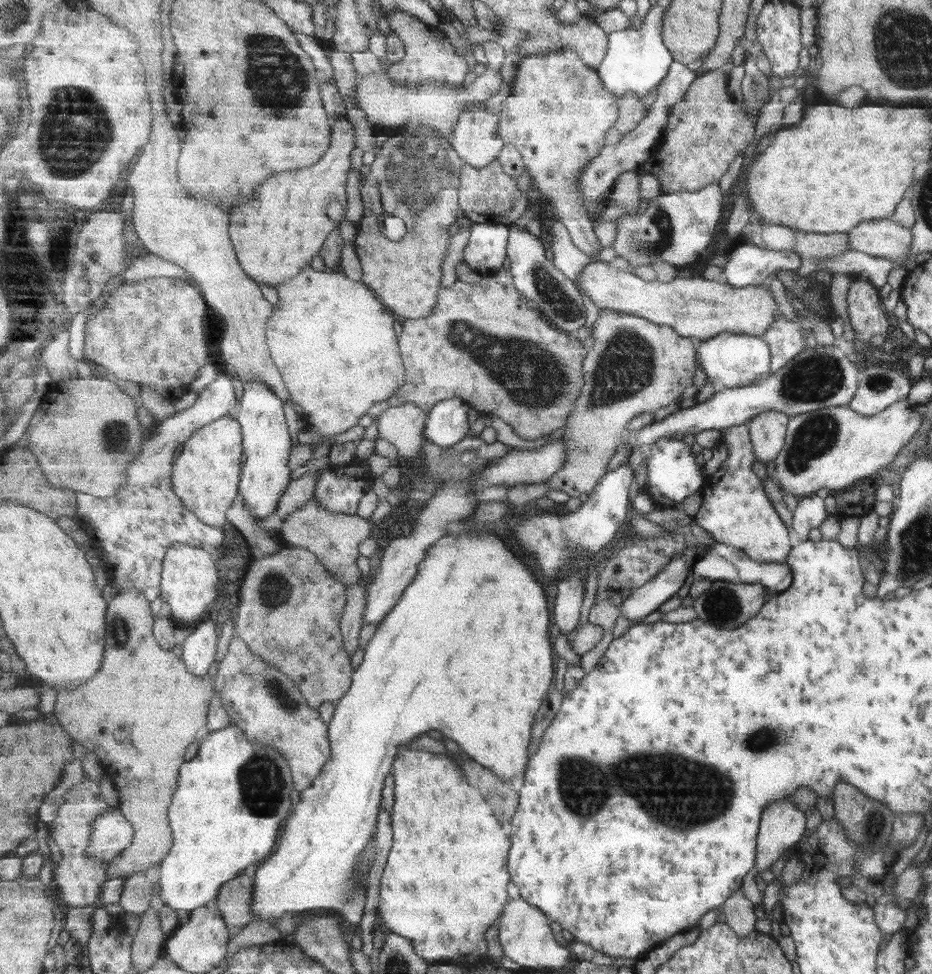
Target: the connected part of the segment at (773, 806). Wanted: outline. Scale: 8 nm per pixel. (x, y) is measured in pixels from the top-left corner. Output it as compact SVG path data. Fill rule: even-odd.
M789 796L770 802L760 814L756 834L755 870L770 869L805 832L803 811L796 808Z

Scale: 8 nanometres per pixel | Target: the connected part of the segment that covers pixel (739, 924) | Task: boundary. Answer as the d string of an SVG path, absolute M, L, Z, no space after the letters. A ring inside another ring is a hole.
M738 888L723 902L723 906L719 907L720 913L725 917L725 923L739 937L747 937L751 934L755 924L756 917L753 916L753 908L749 900Z

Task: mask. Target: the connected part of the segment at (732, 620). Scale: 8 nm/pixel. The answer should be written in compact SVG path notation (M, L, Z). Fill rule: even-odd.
M713 580L705 594L692 599L693 617L723 629L737 628L759 612L766 589L760 584L729 583Z

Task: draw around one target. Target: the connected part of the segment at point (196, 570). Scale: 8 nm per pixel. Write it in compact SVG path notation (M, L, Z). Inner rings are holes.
M181 542L172 544L163 561L162 594L171 611L172 619L180 626L190 628L208 617L209 605L217 598L219 588L218 562L213 562L214 551L208 548L193 548Z

